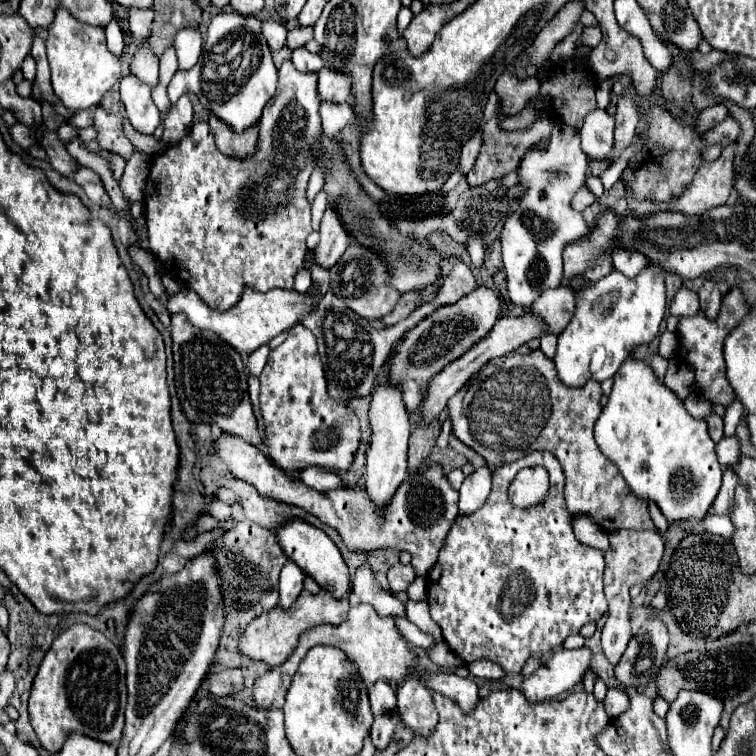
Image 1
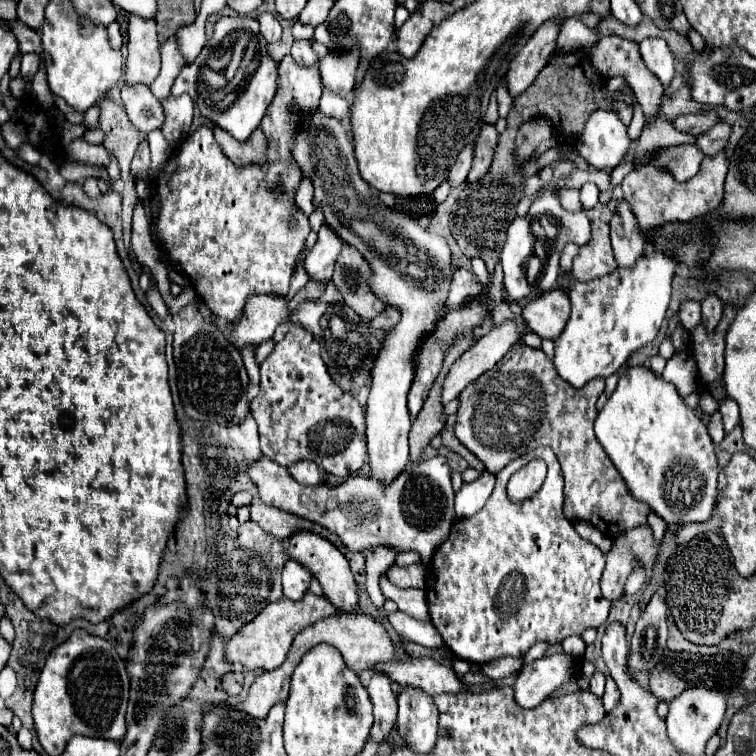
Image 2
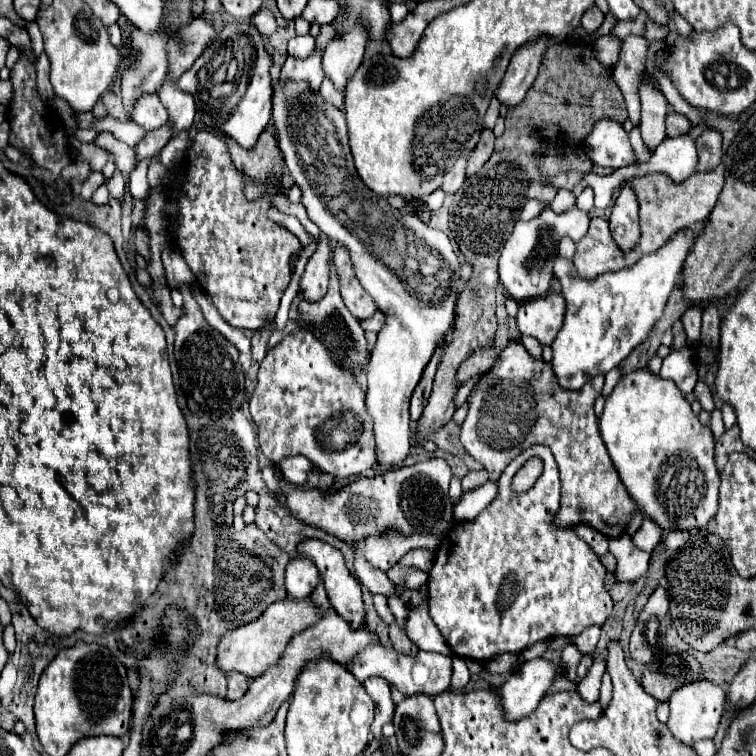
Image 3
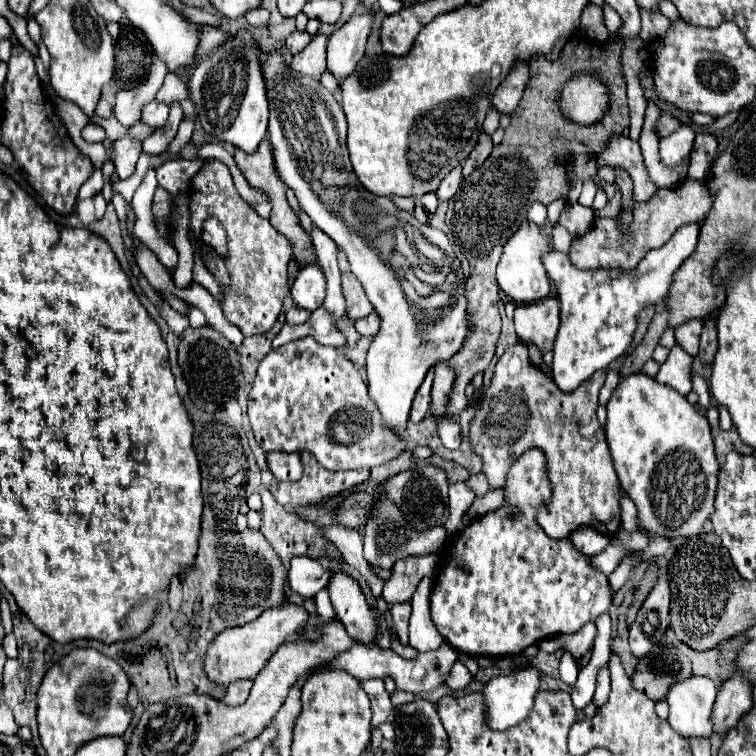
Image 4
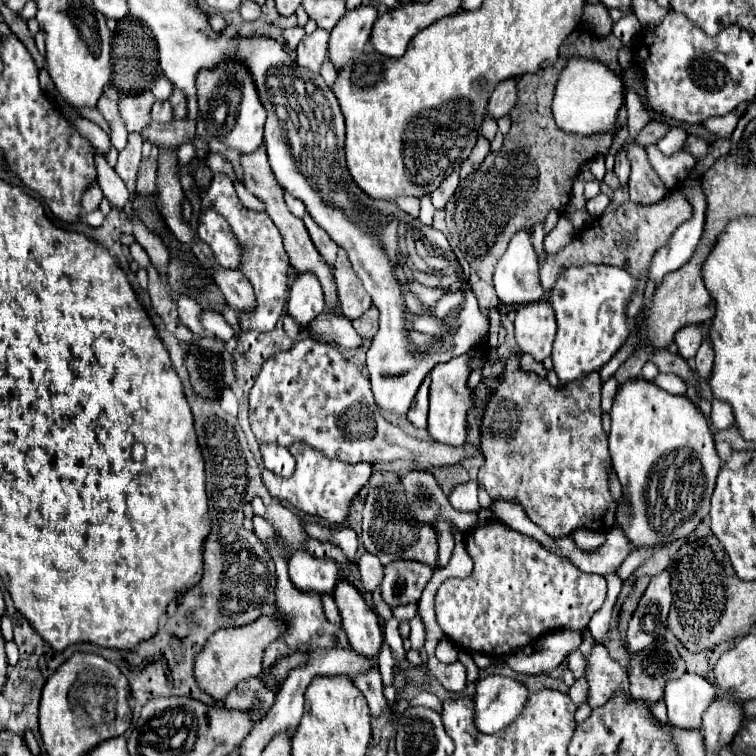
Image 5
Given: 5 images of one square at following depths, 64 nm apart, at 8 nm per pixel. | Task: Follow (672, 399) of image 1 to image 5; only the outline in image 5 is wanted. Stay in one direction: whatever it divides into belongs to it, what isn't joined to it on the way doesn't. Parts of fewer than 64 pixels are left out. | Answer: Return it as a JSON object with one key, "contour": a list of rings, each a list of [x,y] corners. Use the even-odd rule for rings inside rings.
{"contour":[[[632,378],[618,386],[616,398],[610,408],[610,418],[612,428],[608,438],[612,466],[618,474],[620,484],[628,486],[626,502],[630,504],[628,514],[618,508],[616,524],[624,528],[626,536],[636,548],[650,544],[668,544],[672,540],[690,536],[708,516],[710,498],[720,470],[720,458],[716,454],[714,436],[710,432],[706,416],[686,396],[670,394],[644,378]]]}

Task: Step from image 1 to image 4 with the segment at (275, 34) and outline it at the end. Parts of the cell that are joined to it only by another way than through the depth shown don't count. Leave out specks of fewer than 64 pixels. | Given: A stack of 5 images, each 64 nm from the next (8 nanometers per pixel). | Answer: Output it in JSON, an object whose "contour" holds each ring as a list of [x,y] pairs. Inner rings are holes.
{"contour":[[[260,6],[260,8],[252,10],[252,12],[248,12],[248,14],[246,14],[246,20],[248,20],[252,26],[256,26],[256,28],[268,28],[270,12]]]}

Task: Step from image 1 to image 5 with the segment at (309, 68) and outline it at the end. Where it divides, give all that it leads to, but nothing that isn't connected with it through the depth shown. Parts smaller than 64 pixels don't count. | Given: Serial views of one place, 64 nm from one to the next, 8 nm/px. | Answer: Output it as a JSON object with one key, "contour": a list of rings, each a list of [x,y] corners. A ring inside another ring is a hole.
{"contour":[[[288,28],[288,30],[284,30],[282,32],[282,36],[284,36],[284,40],[286,40],[286,46],[290,48],[290,50],[296,50],[298,48],[298,44],[300,44],[300,40],[304,38],[304,30],[302,28]]]}

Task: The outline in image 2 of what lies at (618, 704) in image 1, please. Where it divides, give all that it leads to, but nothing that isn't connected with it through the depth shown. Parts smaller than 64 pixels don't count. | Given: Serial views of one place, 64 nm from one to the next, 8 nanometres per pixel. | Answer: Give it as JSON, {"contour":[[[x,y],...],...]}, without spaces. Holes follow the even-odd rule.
{"contour":[[[612,678],[606,680],[606,692],[602,696],[602,702],[604,702],[604,710],[606,712],[612,712],[612,708],[620,702],[620,692],[616,688],[616,682]]]}

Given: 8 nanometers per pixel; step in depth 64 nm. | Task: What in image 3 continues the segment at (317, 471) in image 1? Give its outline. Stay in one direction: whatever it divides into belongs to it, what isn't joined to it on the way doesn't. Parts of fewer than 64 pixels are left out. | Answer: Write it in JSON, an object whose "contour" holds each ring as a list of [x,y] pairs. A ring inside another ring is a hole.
{"contour":[[[294,456],[294,458],[282,460],[278,468],[288,482],[296,486],[304,486],[304,480],[308,480],[308,472],[312,472],[312,462],[304,456]]]}

